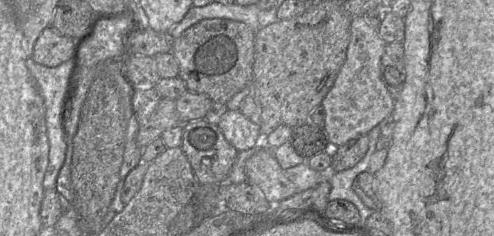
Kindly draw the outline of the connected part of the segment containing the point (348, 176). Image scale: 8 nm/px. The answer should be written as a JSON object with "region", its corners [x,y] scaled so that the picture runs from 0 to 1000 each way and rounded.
{"region":[[[767,525],[753,542],[743,572],[747,581],[745,636],[719,703],[690,729],[678,729],[670,712],[664,725],[664,771],[670,780],[664,856],[682,843],[702,847],[719,869],[729,924],[747,919],[759,890],[745,881],[721,822],[715,801],[715,767],[723,742],[745,720],[751,661],[761,640],[761,602],[771,576]]]}

